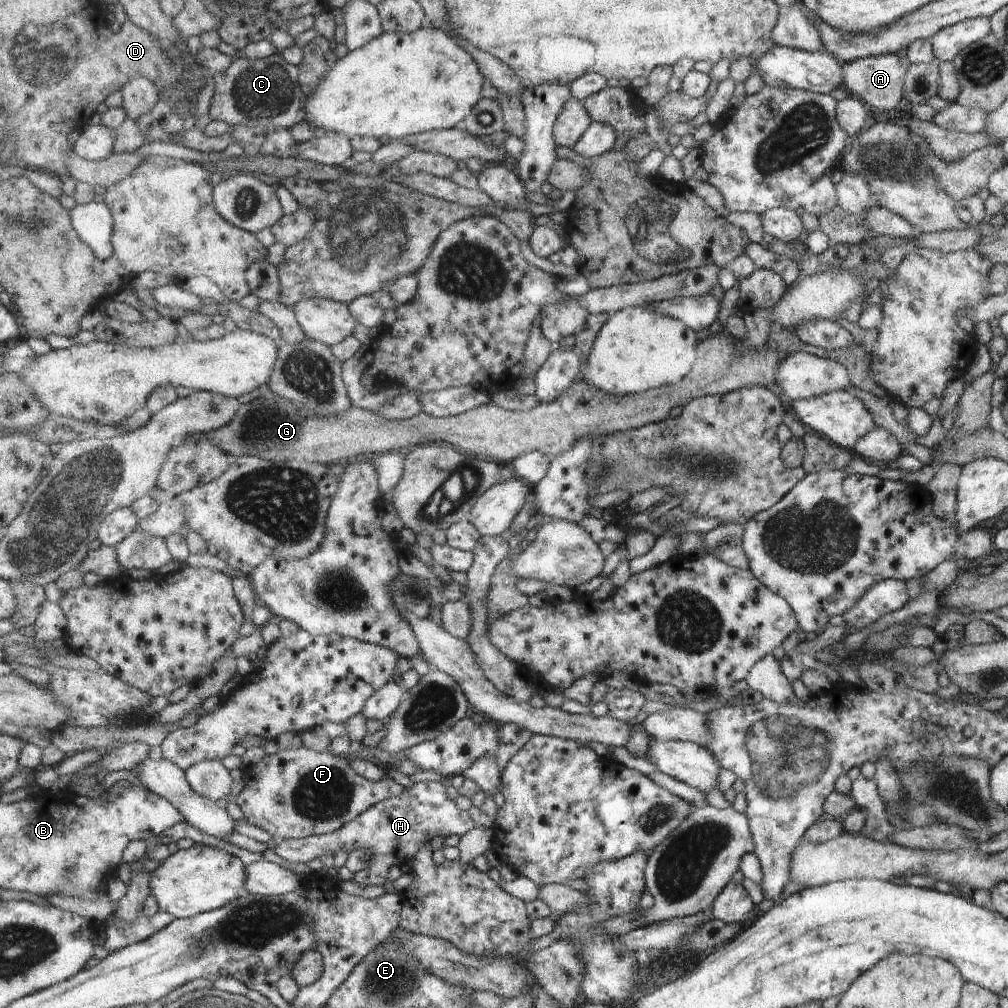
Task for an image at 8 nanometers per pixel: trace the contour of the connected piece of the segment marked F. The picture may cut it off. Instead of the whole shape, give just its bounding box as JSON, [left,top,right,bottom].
[236,747,405,842]

